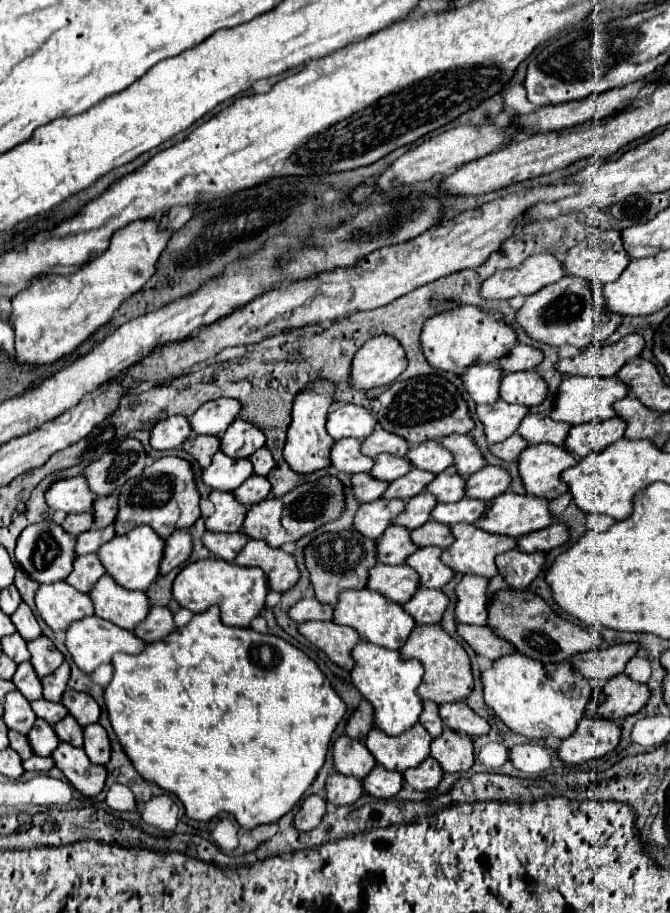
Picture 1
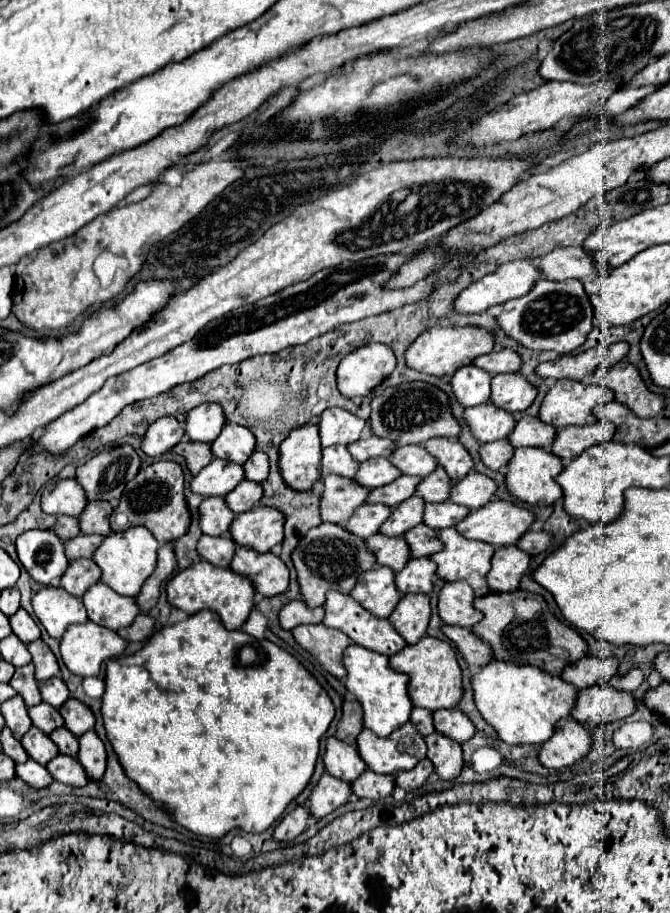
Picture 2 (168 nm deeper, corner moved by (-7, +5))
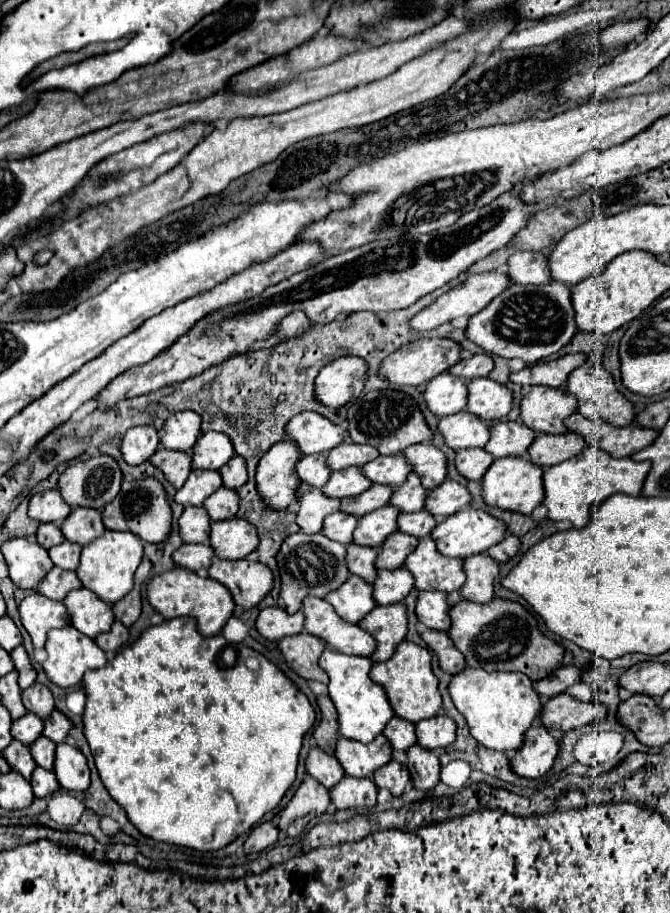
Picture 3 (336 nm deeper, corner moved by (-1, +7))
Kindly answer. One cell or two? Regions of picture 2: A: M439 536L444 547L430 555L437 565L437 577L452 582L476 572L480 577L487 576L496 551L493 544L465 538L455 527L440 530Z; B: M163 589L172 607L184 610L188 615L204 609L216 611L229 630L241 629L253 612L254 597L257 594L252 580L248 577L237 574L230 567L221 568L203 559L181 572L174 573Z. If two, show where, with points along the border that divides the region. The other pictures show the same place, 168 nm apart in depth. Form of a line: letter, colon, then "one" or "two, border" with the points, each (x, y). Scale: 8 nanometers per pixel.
A: one
B: one

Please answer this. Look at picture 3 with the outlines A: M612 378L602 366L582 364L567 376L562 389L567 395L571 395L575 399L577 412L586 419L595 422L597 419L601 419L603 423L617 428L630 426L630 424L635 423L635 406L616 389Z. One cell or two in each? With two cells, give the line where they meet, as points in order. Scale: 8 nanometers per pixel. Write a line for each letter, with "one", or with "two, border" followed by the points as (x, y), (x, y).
A: one

